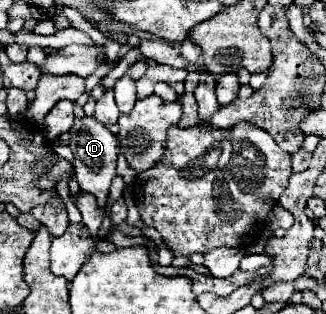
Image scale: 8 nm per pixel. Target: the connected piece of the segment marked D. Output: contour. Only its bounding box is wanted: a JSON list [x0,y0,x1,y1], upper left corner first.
[70,117,118,207]

